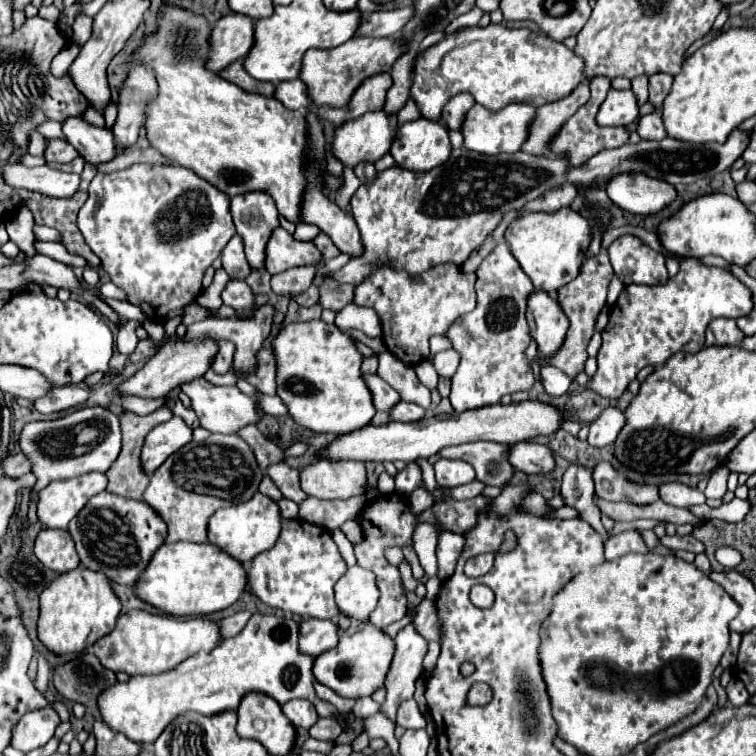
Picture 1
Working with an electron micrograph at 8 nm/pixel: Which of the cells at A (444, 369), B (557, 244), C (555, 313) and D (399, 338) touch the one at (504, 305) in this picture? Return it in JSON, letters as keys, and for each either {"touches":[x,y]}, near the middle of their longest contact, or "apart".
{"A":{"touches":[458,362]},"B":{"touches":[518,264]},"C":{"touches":[525,314]},"D":{"touches":[472,309]}}

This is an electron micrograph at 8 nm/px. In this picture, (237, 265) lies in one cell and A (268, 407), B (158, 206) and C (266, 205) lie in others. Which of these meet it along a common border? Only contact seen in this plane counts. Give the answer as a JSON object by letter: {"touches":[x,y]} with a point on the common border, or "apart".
{"A":"apart","B":{"touches":[226,243]},"C":{"touches":[244,251]}}

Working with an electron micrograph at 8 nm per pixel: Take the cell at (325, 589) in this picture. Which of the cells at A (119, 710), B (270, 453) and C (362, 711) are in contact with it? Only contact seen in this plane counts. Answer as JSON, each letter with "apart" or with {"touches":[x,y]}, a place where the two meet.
{"A":{"touches":[291,614]},"B":"apart","C":"apart"}

